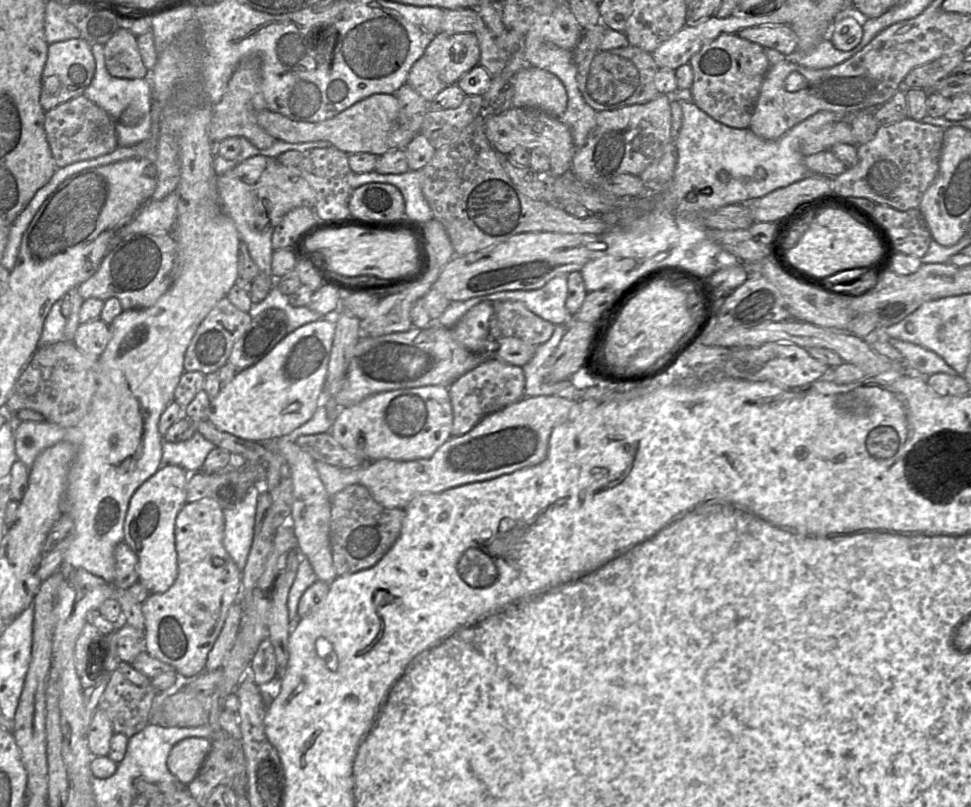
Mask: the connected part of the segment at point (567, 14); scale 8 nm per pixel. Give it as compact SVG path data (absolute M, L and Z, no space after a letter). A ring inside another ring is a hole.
M563 3L551 15L538 17L526 36L543 39L564 50L572 51L579 42L583 30L568 4Z

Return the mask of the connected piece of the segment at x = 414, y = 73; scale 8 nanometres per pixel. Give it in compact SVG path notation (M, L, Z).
M423 56L412 66L406 83L427 102L433 101L448 86L436 68Z

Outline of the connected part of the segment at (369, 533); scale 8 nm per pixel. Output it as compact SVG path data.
M360 484L350 485L331 497L330 541L337 576L374 566L398 539L405 510L380 505Z

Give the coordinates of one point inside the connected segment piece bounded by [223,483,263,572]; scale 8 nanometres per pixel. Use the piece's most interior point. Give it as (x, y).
(238, 535)

